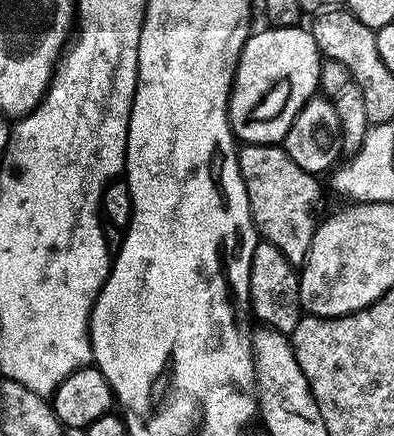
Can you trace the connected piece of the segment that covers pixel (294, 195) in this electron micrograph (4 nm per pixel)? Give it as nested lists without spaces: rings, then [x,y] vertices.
[[[249,144],[240,147],[239,165],[249,194],[255,231],[266,243],[277,246],[296,266],[306,264],[317,227],[315,215],[323,200],[320,177],[309,174],[289,158],[286,147],[274,144]]]

